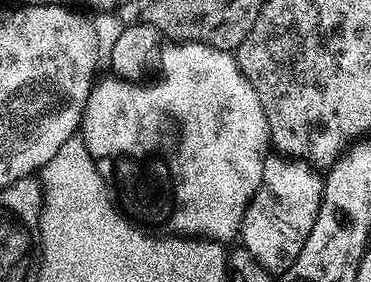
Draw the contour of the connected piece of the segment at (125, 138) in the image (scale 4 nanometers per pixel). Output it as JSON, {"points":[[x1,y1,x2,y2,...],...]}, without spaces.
{"points":[[199,43,170,45,165,51,166,48,160,55,162,80,151,87,141,87,141,82,117,77,99,78,95,82,82,110,82,140,95,161,108,158,114,147,126,147,130,153,135,150,136,153,139,147,162,147,166,159,170,159,170,167,174,167,178,195,230,195,230,240,237,240,246,206,262,184,264,161,272,147,264,109,231,52]]}

